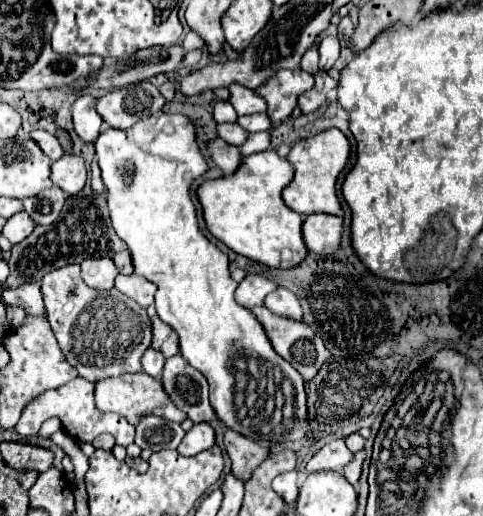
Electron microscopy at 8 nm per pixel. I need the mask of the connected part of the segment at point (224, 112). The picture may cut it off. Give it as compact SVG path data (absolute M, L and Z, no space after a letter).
M217 101L215 109L213 109L213 117L217 123L223 123L223 121L235 121L237 113L229 101Z

